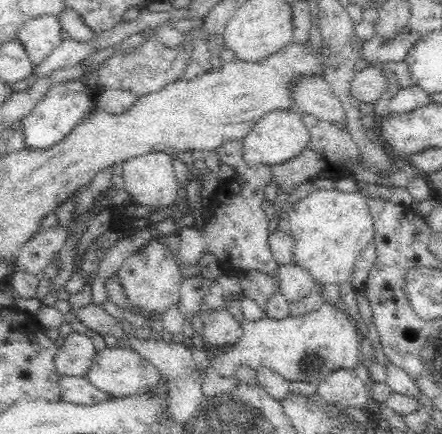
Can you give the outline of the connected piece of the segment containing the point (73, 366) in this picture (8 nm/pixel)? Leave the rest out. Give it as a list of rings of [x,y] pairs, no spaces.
[[[73,331],[58,348],[53,362],[62,375],[83,377],[95,360],[97,351],[85,333]]]

